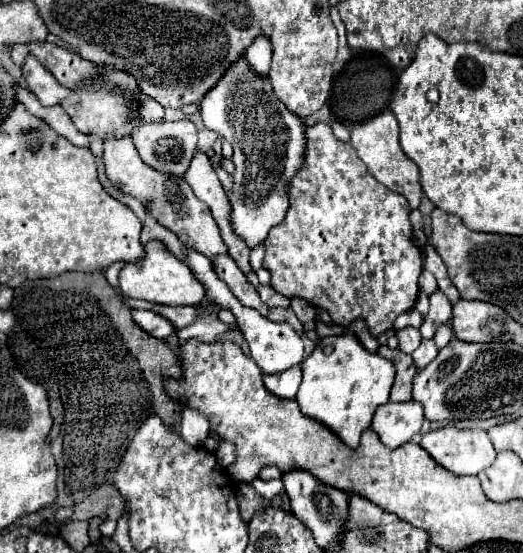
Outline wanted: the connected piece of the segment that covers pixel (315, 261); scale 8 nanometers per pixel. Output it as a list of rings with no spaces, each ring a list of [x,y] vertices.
[[[329,123],[307,127],[309,151],[305,165],[293,177],[289,189],[289,209],[285,219],[269,231],[263,267],[271,271],[271,287],[285,297],[301,297],[325,309],[337,325],[365,319],[373,337],[391,329],[395,319],[413,309],[417,301],[417,279],[423,269],[421,249],[411,241],[409,203],[403,195],[379,183],[357,157],[349,143],[339,141]]]

